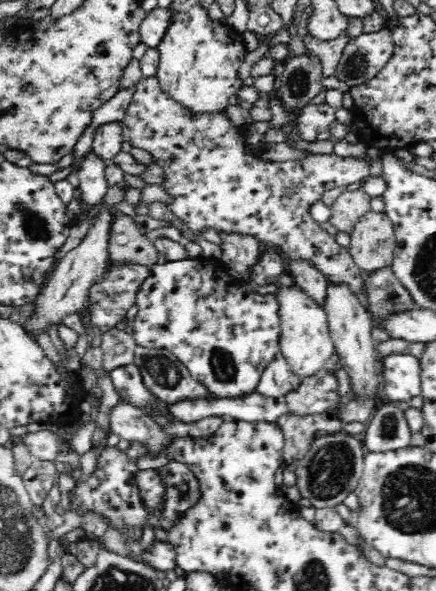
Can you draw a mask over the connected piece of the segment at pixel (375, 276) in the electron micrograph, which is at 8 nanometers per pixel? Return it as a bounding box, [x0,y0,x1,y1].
[365,268,415,316]

